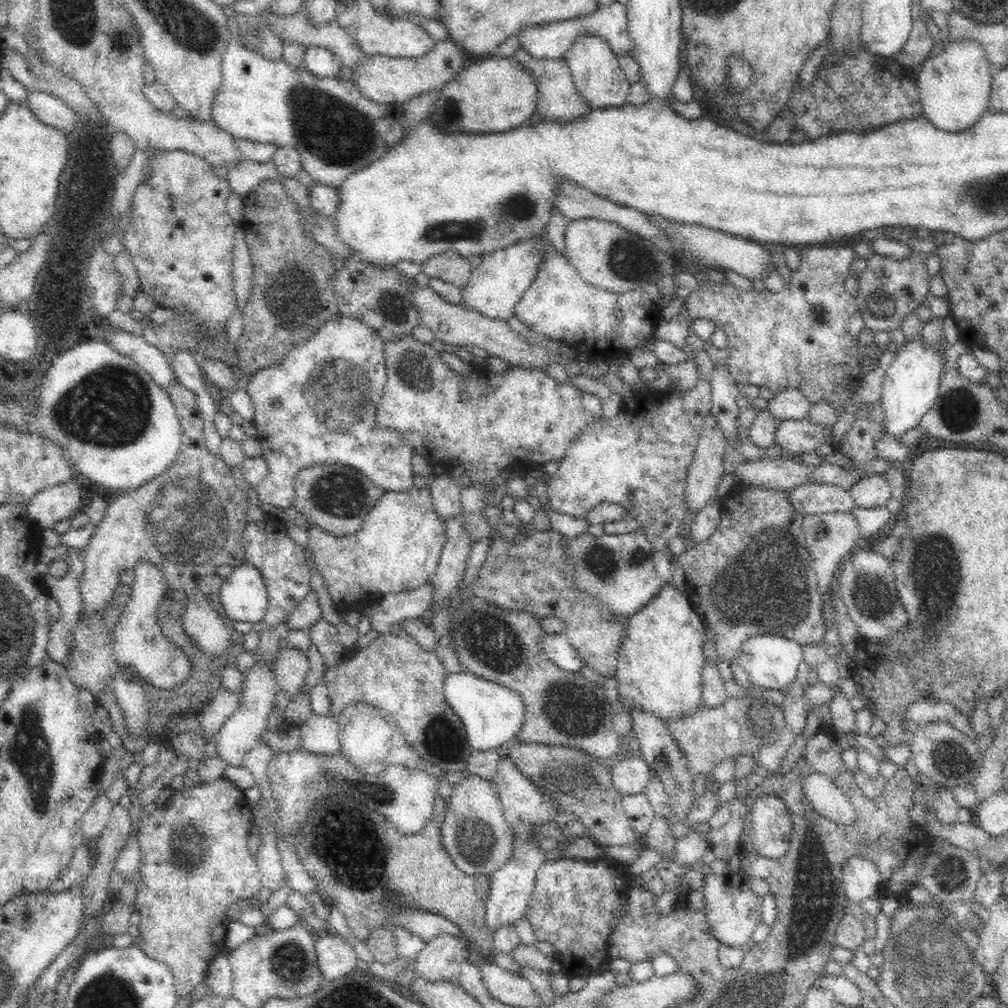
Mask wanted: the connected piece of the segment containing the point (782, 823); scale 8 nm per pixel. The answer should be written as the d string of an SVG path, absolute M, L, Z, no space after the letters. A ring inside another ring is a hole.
M761 797L751 804L746 837L766 860L777 860L790 851L793 817L777 797Z

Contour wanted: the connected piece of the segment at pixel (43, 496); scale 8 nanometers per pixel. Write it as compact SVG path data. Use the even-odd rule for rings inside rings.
M74 480L62 486L41 490L26 507L28 518L42 531L53 530L58 522L64 522L83 511L82 492Z

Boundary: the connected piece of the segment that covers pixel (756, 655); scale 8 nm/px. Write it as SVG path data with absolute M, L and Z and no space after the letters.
M762 634L748 637L735 656L738 664L746 671L749 682L762 691L788 690L798 682L800 664L803 662L803 650L799 643L779 635Z

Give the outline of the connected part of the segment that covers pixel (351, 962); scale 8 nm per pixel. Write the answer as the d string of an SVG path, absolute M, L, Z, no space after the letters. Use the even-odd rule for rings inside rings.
M336 934L317 935L315 954L317 971L324 983L338 980L359 967L357 956L350 945Z

